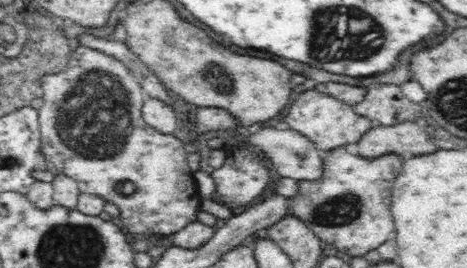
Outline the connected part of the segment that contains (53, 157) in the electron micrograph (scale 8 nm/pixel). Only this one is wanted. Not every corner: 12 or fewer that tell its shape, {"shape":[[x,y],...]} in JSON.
{"shape":[[122,61],[43,77],[42,152],[131,234],[196,222],[184,143]]}

